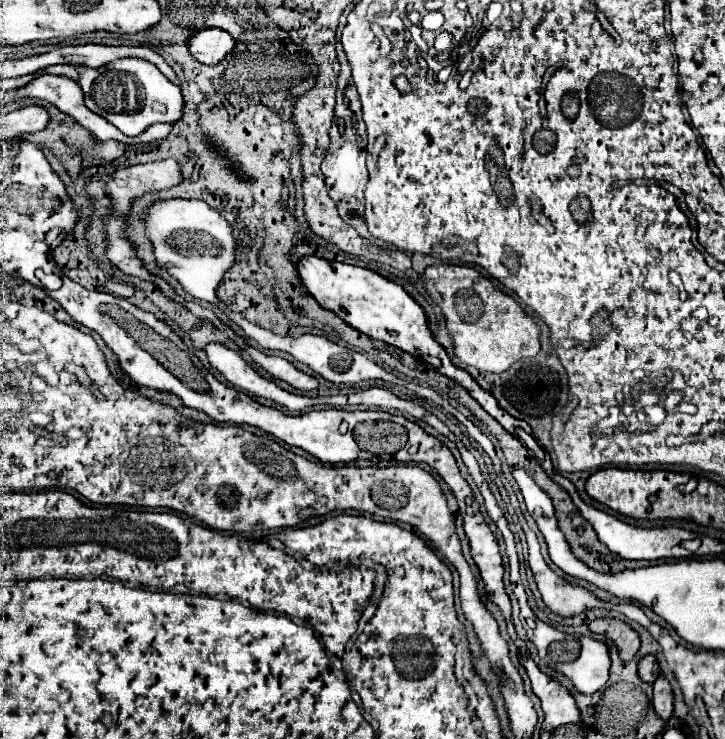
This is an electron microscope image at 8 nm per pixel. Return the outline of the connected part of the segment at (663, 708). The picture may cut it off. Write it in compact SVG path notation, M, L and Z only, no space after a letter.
M660 675L656 681L654 681L654 699L652 699L652 705L656 709L656 713L668 721L672 717L672 711L674 711L674 693L672 693L672 687L668 683L668 679L664 675Z

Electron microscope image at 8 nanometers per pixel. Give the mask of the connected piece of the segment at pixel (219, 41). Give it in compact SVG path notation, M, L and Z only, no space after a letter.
M204 29L198 33L192 33L188 49L190 53L204 65L216 65L222 59L226 59L228 53L236 47L236 41L230 37L230 33L224 33L222 29Z

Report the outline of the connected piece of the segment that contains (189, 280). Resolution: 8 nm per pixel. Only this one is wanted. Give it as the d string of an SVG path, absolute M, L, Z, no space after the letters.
M158 201L150 207L146 229L152 239L158 265L174 275L194 299L212 303L212 293L216 293L224 273L230 271L236 261L236 237L220 211L212 209L204 201Z

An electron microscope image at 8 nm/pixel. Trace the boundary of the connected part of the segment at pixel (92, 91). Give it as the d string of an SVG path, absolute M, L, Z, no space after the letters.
M120 59L100 69L74 67L74 65L52 65L30 77L22 77L20 81L28 83L46 73L62 75L62 77L76 81L84 91L86 107L102 115L106 121L110 121L114 127L118 127L128 137L136 137L144 133L154 123L174 123L182 117L182 109L184 109L182 89L174 85L172 81L168 81L152 63L142 61L142 59Z

